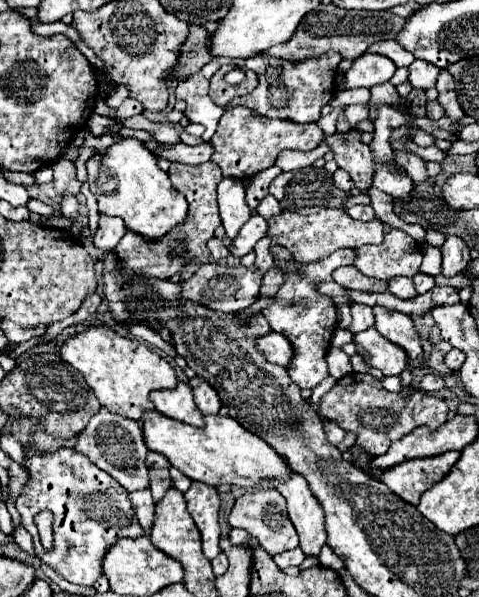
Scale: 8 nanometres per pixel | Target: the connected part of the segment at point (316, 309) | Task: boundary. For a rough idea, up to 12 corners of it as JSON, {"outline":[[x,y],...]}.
{"outline":[[352,249],[304,265],[266,307],[272,331],[294,355],[300,389],[328,377],[336,307],[316,285],[352,265]]}

